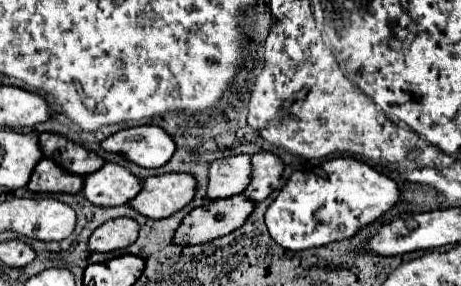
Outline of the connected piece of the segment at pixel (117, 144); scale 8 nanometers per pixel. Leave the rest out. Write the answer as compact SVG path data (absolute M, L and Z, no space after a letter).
M140 125L110 135L102 147L120 153L140 167L162 167L176 151L174 139L158 125Z

